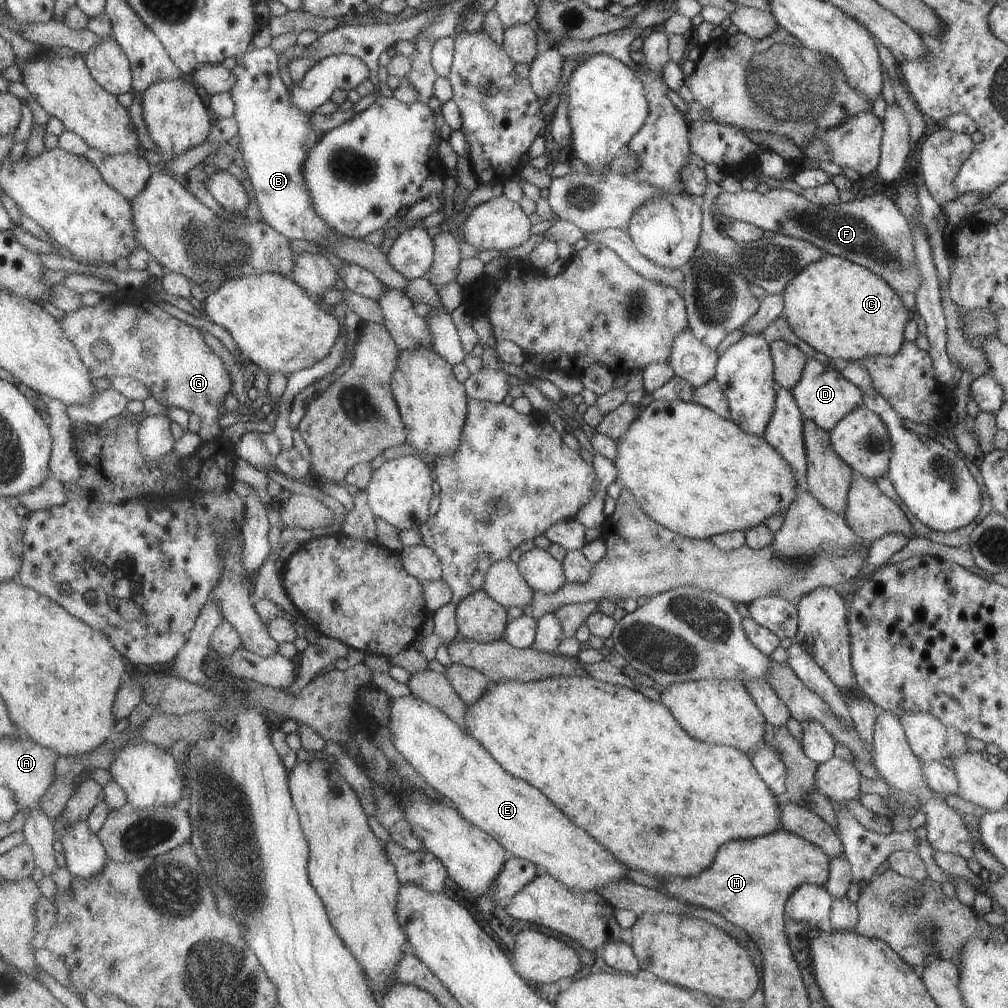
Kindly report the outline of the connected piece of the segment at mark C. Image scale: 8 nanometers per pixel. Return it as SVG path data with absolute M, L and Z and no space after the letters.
M823 254L819 260L807 264L789 280L781 292L783 296L783 315L791 332L828 359L857 361L865 356L893 356L903 344L904 328L909 309L903 306L900 296L870 270L840 256Z

